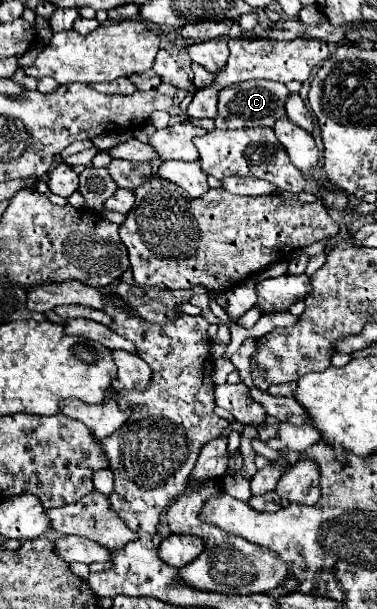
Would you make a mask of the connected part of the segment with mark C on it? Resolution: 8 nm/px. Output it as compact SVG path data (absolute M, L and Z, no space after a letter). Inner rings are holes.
M248 80L240 84L232 84L224 90L220 90L218 98L218 116L216 116L216 128L258 128L258 126L270 126L276 124L276 120L284 118L284 100L288 100L290 90L272 80Z

